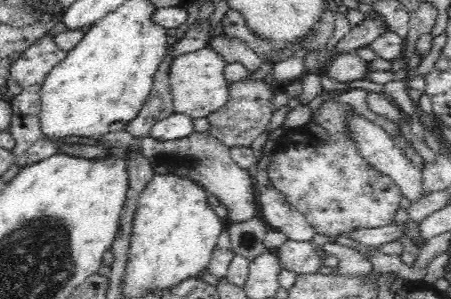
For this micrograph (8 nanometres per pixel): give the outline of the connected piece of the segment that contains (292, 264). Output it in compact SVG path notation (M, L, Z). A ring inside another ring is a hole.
M287 240L285 244L273 251L279 259L281 268L295 274L313 274L321 268L323 252L310 242Z

